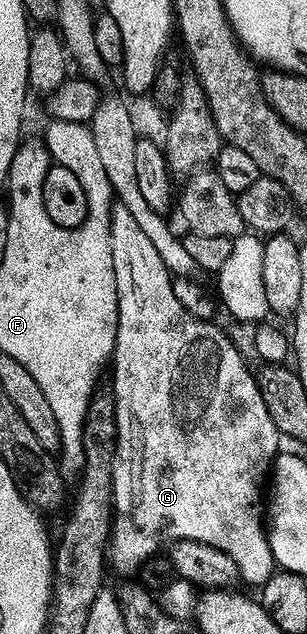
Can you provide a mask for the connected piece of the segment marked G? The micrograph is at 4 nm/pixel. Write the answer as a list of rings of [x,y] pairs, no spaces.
[[[119,201],[112,204],[109,213],[109,240],[111,241],[111,265],[115,269],[115,285],[117,286],[117,344],[115,344],[115,346],[113,347],[113,354],[111,356],[111,371],[113,367],[113,392],[111,392],[111,398],[116,404],[117,433],[115,440],[115,448],[117,447],[117,452],[114,453],[113,459],[111,458],[112,510],[115,512],[115,514],[112,516],[112,534],[109,536],[107,548],[108,562],[110,564],[113,562],[114,569],[117,570],[119,574],[121,574],[121,577],[129,577],[140,570],[142,563],[147,562],[150,557],[155,554],[158,554],[158,552],[162,550],[161,542],[163,542],[164,539],[167,539],[166,541],[194,539],[195,541],[199,542],[216,544],[219,549],[225,550],[226,553],[230,555],[231,560],[235,561],[235,565],[238,566],[238,569],[240,571],[240,578],[242,580],[245,581],[246,579],[247,582],[254,583],[254,585],[266,583],[266,581],[273,576],[275,570],[275,562],[272,555],[271,545],[269,544],[267,527],[266,524],[263,522],[263,511],[261,515],[261,486],[263,486],[264,483],[266,486],[267,476],[270,474],[271,468],[274,464],[274,459],[279,454],[279,447],[277,447],[277,439],[279,440],[277,423],[275,421],[271,421],[271,413],[267,413],[267,405],[263,401],[260,389],[257,387],[257,381],[254,372],[252,370],[249,372],[249,367],[247,364],[245,364],[244,357],[241,356],[239,352],[237,352],[236,345],[233,344],[232,341],[229,340],[228,337],[225,336],[224,333],[221,332],[215,324],[208,323],[207,320],[201,319],[205,317],[202,317],[200,314],[187,310],[187,308],[183,305],[183,301],[181,301],[179,297],[175,295],[175,289],[173,288],[173,280],[175,276],[173,272],[167,269],[167,265],[163,263],[163,257],[159,255],[159,249],[157,248],[157,243],[155,242],[155,239],[152,239],[152,237],[149,236],[148,233],[144,230],[146,230],[146,228],[142,225],[142,223],[140,223],[139,221],[135,221],[135,217],[131,213],[131,209],[127,209]]]

